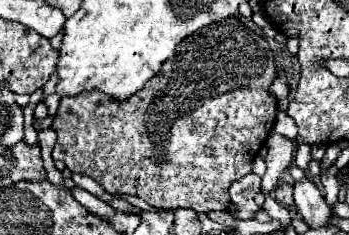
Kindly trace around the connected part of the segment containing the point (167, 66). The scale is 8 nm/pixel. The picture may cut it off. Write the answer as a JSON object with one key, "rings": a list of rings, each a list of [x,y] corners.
{"rings":[[[229,19],[221,23],[213,23],[205,29],[195,31],[187,39],[183,39],[177,45],[177,55],[167,59],[161,65],[161,71],[143,87],[135,97],[127,97],[127,101],[111,101],[109,97],[103,97],[103,93],[83,93],[83,97],[63,97],[59,105],[59,117],[55,119],[53,127],[57,131],[57,143],[53,149],[53,159],[59,159],[67,165],[71,173],[81,173],[91,179],[95,179],[107,193],[121,193],[121,195],[135,195],[143,201],[147,201],[153,207],[163,207],[163,209],[193,209],[199,213],[207,213],[211,209],[223,211],[229,201],[229,185],[237,181],[239,177],[247,175],[251,171],[251,163],[257,155],[257,151],[263,147],[265,139],[269,137],[273,125],[275,125],[275,115],[277,115],[277,99],[269,93],[269,87],[275,79],[275,53],[269,47],[261,47],[261,35],[251,31],[249,27],[239,27],[229,31]]]}

